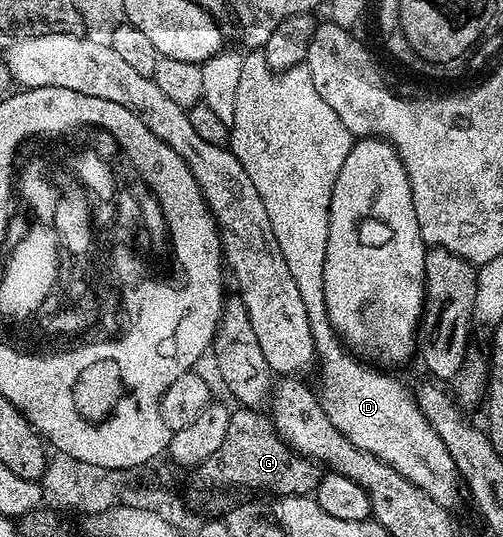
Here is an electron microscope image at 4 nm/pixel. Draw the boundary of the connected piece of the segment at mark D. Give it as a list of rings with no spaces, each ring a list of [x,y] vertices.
[[[250,52],[244,57],[240,84],[237,85],[235,120],[229,127],[228,148],[251,177],[256,192],[262,194],[264,208],[268,208],[268,220],[272,220],[272,232],[276,232],[280,252],[284,252],[284,260],[288,260],[288,272],[292,272],[292,280],[296,280],[296,289],[300,292],[304,313],[308,316],[308,328],[312,328],[316,362],[319,367],[322,365],[320,397],[322,405],[326,407],[326,415],[332,424],[336,424],[336,428],[340,428],[340,432],[344,432],[344,436],[348,436],[348,440],[352,440],[352,444],[356,444],[356,448],[372,452],[372,456],[396,468],[404,480],[412,480],[416,488],[428,492],[428,496],[432,496],[432,500],[441,506],[454,508],[458,502],[460,475],[454,458],[448,448],[444,448],[444,440],[440,440],[418,407],[417,397],[411,391],[409,394],[396,379],[369,370],[374,368],[363,364],[343,345],[328,320],[328,310],[324,304],[324,256],[328,252],[332,188],[335,187],[340,168],[344,168],[344,160],[348,160],[352,145],[348,128],[340,124],[340,116],[336,115],[335,109],[316,91],[309,66],[294,66],[278,73],[268,68],[265,53],[262,52]]]

